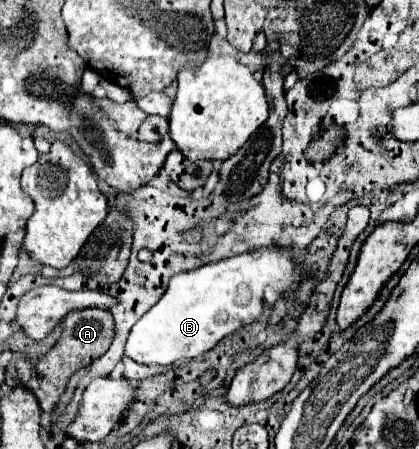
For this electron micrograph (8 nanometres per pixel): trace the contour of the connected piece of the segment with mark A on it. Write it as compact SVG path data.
M103 309L73 311L65 319L65 327L61 331L59 341L47 355L43 355L37 363L31 363L27 357L17 361L19 379L37 397L41 409L45 413L53 413L71 375L83 367L87 367L95 359L99 359L109 349L111 341L113 341L113 315L109 311L103 311Z

